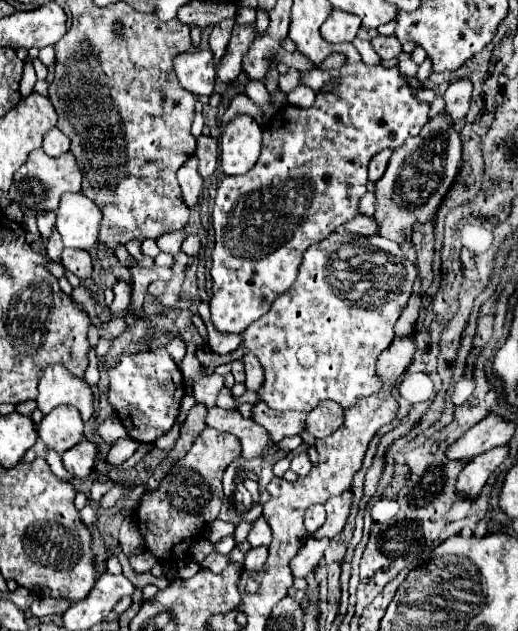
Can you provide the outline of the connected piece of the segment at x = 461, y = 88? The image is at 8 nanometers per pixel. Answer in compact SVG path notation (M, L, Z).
M456 80L444 92L444 112L446 116L450 116L452 124L458 124L468 114L470 96L472 96L470 80Z

